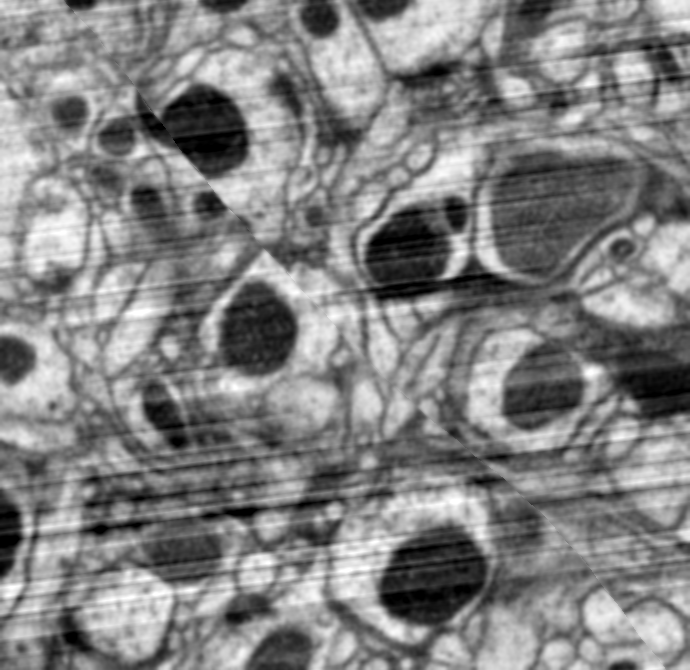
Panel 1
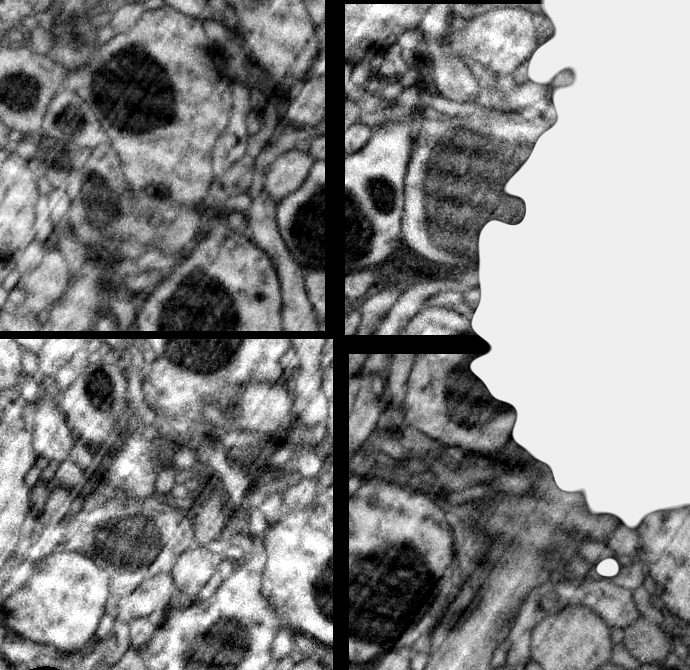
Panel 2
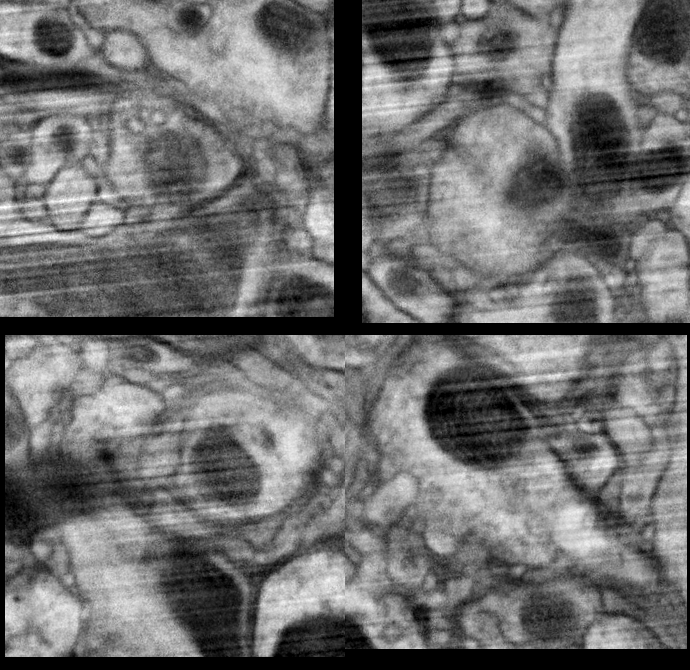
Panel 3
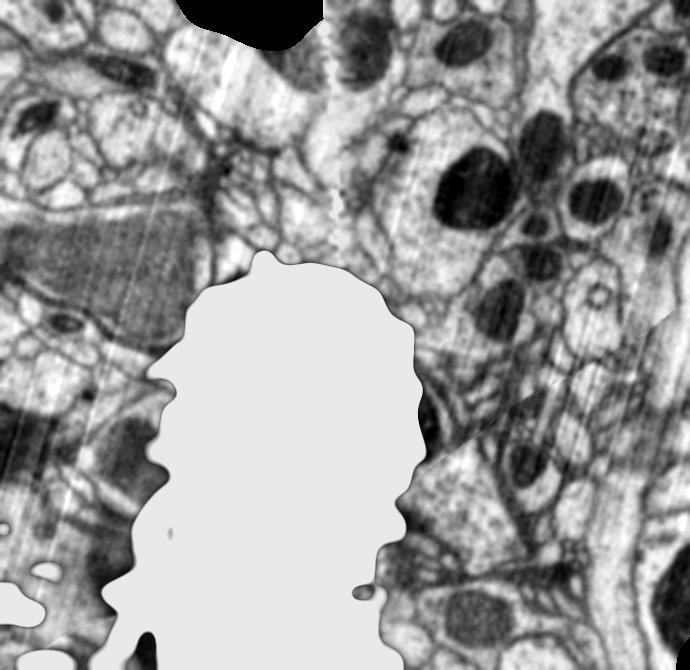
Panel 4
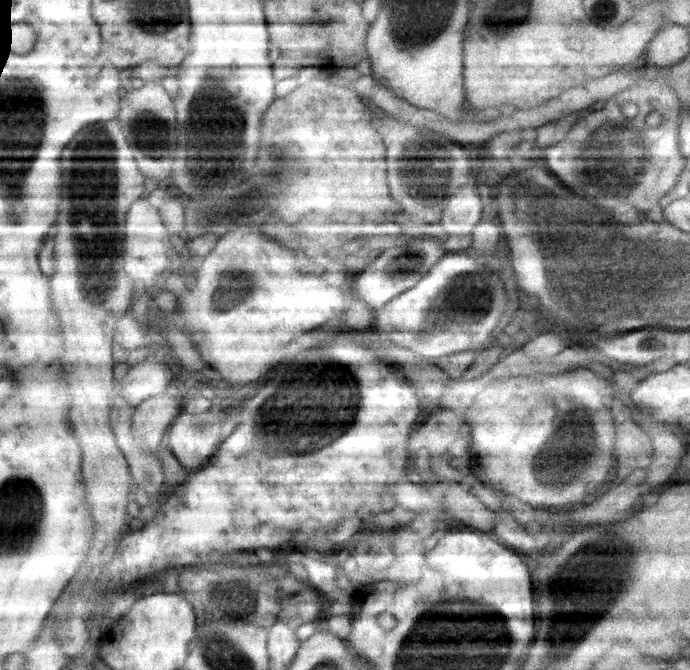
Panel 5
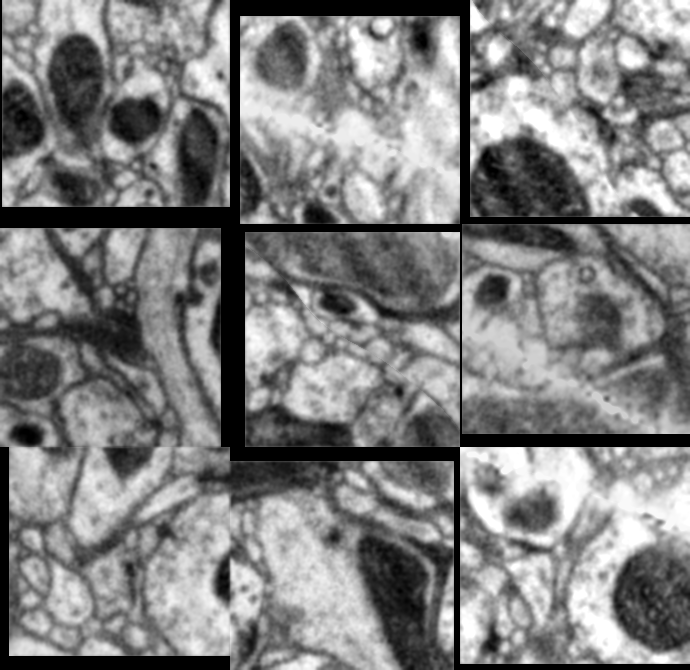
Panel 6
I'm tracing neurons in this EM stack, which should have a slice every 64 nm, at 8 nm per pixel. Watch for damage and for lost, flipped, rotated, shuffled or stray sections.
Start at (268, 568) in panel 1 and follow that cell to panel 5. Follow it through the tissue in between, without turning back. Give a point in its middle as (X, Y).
(283, 647)

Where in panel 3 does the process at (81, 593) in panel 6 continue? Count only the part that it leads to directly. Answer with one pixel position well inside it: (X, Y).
(326, 218)

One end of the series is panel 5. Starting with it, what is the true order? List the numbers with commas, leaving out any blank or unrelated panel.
5, 3, 6, 4, 2, 1

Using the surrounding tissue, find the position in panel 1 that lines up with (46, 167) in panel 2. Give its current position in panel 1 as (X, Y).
(97, 188)

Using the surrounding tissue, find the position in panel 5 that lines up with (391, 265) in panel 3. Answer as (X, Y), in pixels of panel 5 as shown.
(422, 244)

